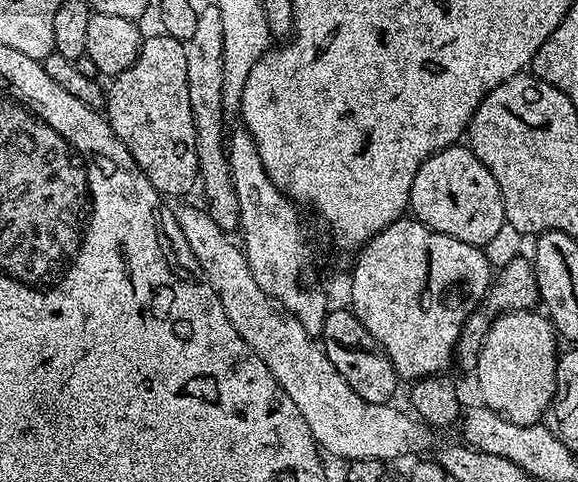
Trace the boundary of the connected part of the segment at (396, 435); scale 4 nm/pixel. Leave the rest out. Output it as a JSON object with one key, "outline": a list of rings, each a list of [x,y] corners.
{"outline":[[[185,205],[176,210],[176,215],[183,239],[187,239],[195,259],[199,259],[207,283],[215,287],[219,303],[223,303],[223,311],[227,311],[227,319],[231,319],[231,327],[235,327],[243,343],[267,363],[267,371],[271,371],[279,387],[291,395],[295,407],[299,407],[299,415],[307,419],[311,435],[328,456],[330,453],[333,457],[345,457],[346,462],[376,459],[390,463],[408,453],[424,454],[421,452],[429,445],[430,426],[408,412],[400,413],[396,404],[376,405],[359,399],[303,325],[255,283],[255,275],[251,275],[251,267],[247,267],[244,248],[211,219],[208,209]]]}

